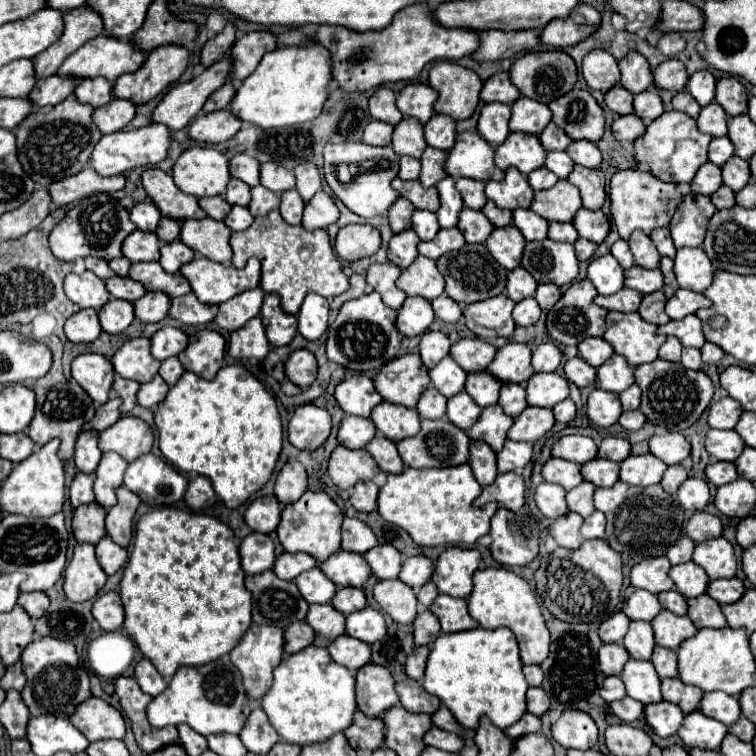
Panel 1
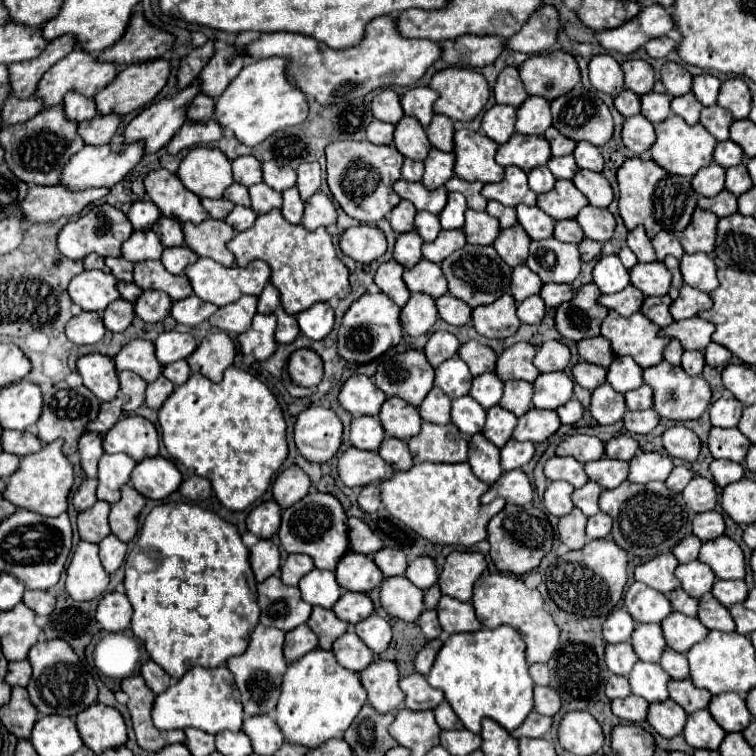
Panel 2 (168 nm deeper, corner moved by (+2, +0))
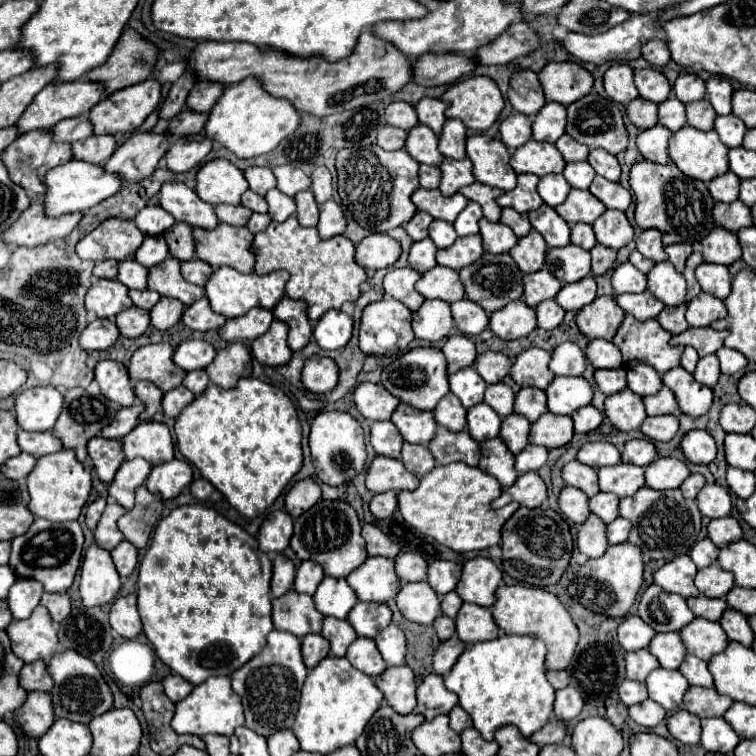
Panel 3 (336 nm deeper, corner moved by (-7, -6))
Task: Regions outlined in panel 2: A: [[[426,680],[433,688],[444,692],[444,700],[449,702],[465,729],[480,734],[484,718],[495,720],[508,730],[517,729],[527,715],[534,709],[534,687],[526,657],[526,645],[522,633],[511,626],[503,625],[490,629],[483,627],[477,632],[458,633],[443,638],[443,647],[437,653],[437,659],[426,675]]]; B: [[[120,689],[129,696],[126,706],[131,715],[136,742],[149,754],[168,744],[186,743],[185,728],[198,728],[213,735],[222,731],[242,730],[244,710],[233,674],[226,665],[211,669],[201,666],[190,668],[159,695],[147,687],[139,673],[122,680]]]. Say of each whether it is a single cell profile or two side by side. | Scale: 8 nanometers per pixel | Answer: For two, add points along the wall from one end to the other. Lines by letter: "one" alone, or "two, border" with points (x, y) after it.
A: one
B: two, border (156, 695), (151, 708), (152, 723), (162, 730), (183, 729)

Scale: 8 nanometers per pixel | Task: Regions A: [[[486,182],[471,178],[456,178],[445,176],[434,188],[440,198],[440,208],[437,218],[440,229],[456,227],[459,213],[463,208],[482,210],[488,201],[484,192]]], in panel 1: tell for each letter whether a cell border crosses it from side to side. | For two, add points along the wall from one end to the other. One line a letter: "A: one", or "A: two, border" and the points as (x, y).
A: two, border (456, 179), (455, 187), (460, 193), (464, 207)

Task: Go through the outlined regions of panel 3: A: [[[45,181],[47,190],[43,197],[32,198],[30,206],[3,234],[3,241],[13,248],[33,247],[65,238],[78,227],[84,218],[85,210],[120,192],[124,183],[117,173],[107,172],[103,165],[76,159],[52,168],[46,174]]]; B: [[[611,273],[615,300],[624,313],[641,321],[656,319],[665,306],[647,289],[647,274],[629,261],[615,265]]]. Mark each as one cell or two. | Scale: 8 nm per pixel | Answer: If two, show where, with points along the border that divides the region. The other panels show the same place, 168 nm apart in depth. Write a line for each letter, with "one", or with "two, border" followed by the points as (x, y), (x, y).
A: two, border (43, 197), (44, 209), (50, 215), (84, 211)
B: two, border (647, 289), (639, 292), (624, 292), (615, 296)

